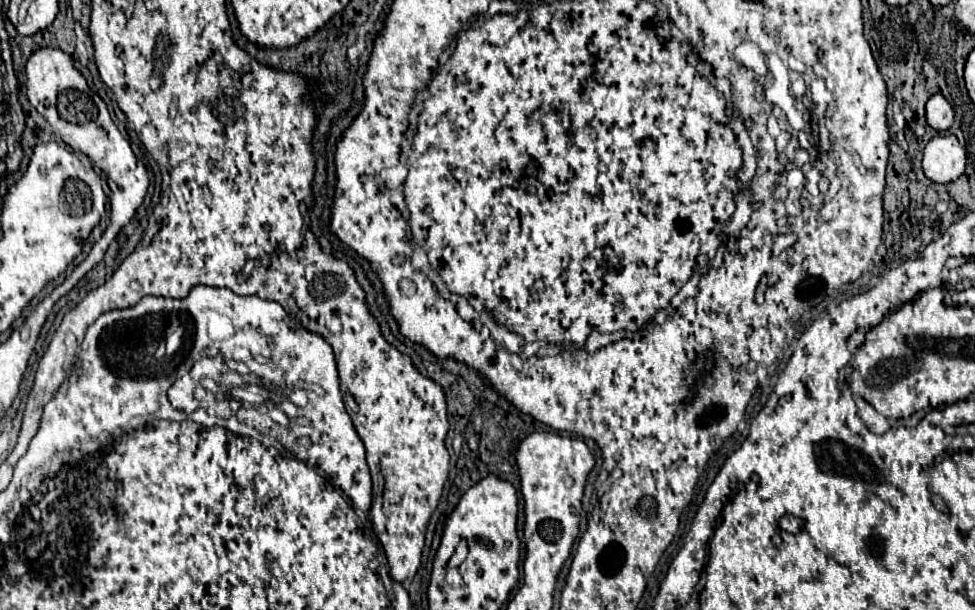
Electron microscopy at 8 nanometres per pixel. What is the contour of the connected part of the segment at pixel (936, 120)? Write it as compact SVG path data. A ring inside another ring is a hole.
M941 94L927 100L927 124L937 132L945 132L953 124L953 108Z

